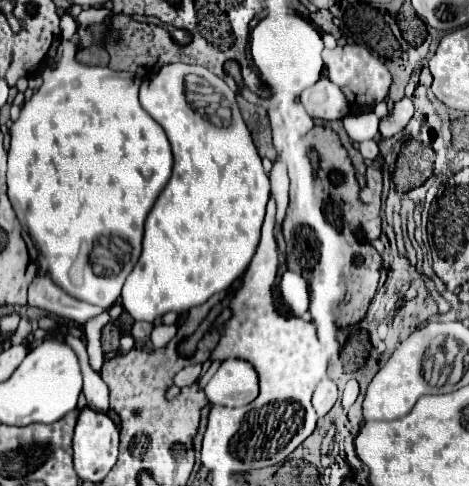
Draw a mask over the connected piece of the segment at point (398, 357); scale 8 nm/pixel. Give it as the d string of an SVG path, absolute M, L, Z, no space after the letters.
M430 323L418 331L414 331L406 341L400 343L400 347L392 353L388 363L376 373L372 383L368 385L366 399L364 399L364 419L366 421L392 421L400 419L410 413L414 403L426 395L432 393L432 387L422 377L422 355L428 343L438 335L438 323Z

